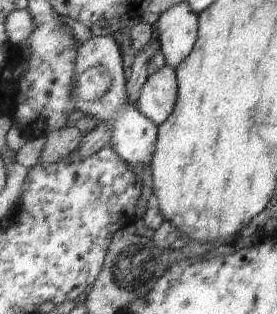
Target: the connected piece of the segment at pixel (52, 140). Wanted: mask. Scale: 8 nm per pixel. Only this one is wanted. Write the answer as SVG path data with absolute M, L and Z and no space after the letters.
M71 125L48 132L45 136L46 143L41 151L39 164L56 163L60 158L73 154L78 148L82 136L82 132Z

